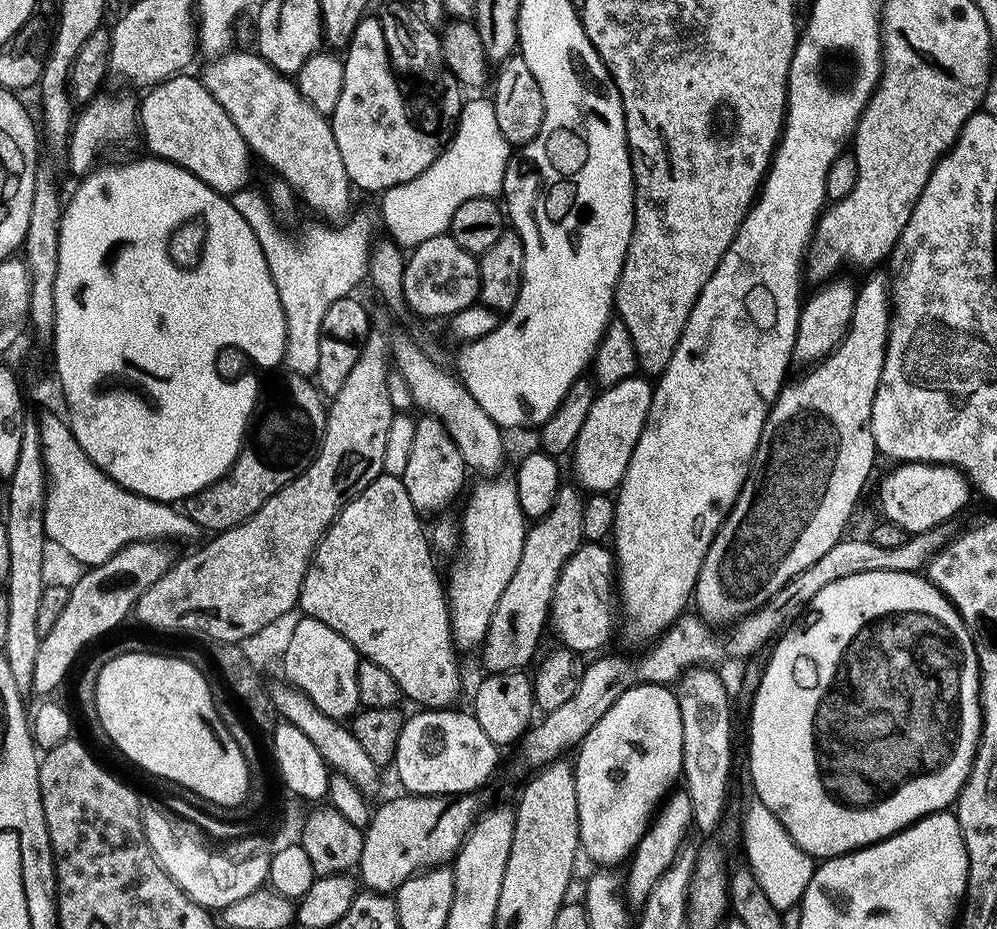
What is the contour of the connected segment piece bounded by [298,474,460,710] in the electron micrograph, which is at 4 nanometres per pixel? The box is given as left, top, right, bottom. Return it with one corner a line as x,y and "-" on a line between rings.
381,474
336,515
335,522
320,540
302,582
298,608
304,616
326,622
330,630
342,634
363,659
378,662
416,706
435,710
455,705
460,692
460,664
456,661
458,649
452,639
446,588
442,576
436,573
432,561
434,548
420,520
423,520
421,513
410,502
403,479

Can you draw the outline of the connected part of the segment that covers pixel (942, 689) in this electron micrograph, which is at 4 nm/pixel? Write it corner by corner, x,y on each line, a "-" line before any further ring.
867,572
850,574
850,578
838,578
838,582
830,582
830,586
822,586
822,590
814,594
800,618
792,629
789,627
775,641
776,649
773,650
768,665
763,665
760,682
751,693
748,772
752,775
755,799
767,806
778,818
778,822
782,822
790,838
794,838
796,845
805,854
825,861
866,848
869,844
879,844
904,828
917,824
923,816
951,809
955,805
968,781
980,742
980,663
976,657
976,641
964,625
964,619
946,599
944,591
935,588
924,574

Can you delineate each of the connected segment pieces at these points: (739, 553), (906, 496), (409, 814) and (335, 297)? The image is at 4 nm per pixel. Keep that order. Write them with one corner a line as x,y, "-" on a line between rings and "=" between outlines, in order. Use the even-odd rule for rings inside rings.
872,276
864,285
862,283
859,285
852,321
848,327
847,334
842,338
842,342
836,345
836,349
824,357
823,360
811,365
805,371
808,372
805,376
800,376
797,380
789,379
784,387
781,388
780,393
776,395
775,402
772,403
771,408
768,410
768,417
764,423
756,453
752,455
752,462
748,466
748,476
740,487
740,493
734,502
734,506
728,511
728,517
724,519
724,525
718,530
718,534
702,562
702,570
698,574
698,582
694,593
694,608
696,604
697,609
695,608
695,611
709,624
713,626
719,626
719,624
731,626
742,617
758,611
771,596
778,594
778,590
782,590
782,586
786,586
786,582
790,582
790,578
802,574
802,570
806,570
806,566
814,566
814,562
818,562
818,558
822,558
822,554
826,554
826,550
830,550
830,546
834,546
845,535
844,527
847,526
848,519
851,518
852,511
855,510
856,503
859,502
860,495
864,492
864,483
867,482
868,475
872,472
872,467
875,466
876,460
878,461
874,434
870,430
870,414
872,413
874,394
878,390
878,382
882,374
884,352
888,349
889,323
889,281
887,279
883,280
880,276
=
911,462
901,463
880,484
880,512
885,521
897,524
909,532
925,532
947,525
968,504
968,499
974,496
974,489
968,482
967,476
959,468
951,468
949,464
913,464
=
399,794
393,800
388,800
379,809
372,813
372,819
368,822
367,831
373,832
370,836
370,860
372,856
372,884
371,891
385,894
395,893
397,888
415,876
429,868
443,865
451,861
460,847
464,845
464,839
471,832
476,817
481,811
482,805
472,794
462,796
414,796
411,794
=
247,186
233,192
230,196
234,210
246,218
246,226
254,230
254,238
262,246
262,254
266,254
266,266
270,266
270,274
274,278
274,286
278,290
278,298
282,302
282,310
286,318
286,342
284,343
283,367
294,374
315,377
318,370
318,338
322,330
322,318
326,318
326,310
330,306
341,303
344,296
356,283
369,275
368,256
364,248
364,240
374,240
368,234
369,220
356,220
352,222
352,228
347,225
336,226
333,232
327,232
320,224
308,224
301,236
291,236
282,225
279,224
277,213
268,202
268,197
263,191
260,192
253,186

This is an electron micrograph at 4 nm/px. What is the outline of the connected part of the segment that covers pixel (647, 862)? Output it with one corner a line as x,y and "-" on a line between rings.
676,790
661,803
654,819
649,823
643,838
636,844
636,851
632,853
628,866
628,880
623,881
622,888
626,893
629,905
643,906
650,890
658,882
660,875
674,862
680,849
685,847
688,836
688,828
693,827
692,807
690,806
690,794
683,790

